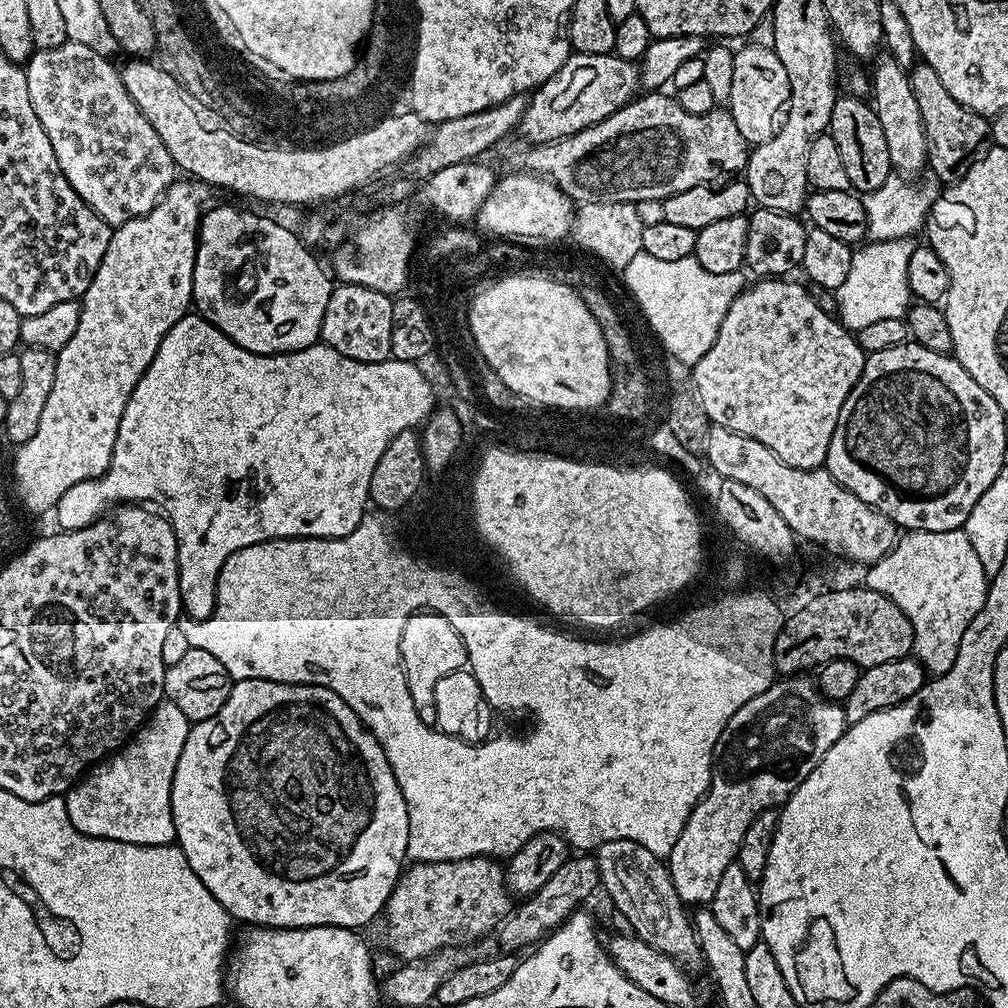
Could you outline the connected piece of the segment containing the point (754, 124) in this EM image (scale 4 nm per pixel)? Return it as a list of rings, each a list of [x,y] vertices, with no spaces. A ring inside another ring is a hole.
[[[771,47],[744,48],[734,55],[734,83],[730,89],[727,107],[738,126],[738,134],[750,146],[769,140],[776,133],[782,109],[787,105],[790,94],[790,78],[786,78],[786,66],[778,62]]]

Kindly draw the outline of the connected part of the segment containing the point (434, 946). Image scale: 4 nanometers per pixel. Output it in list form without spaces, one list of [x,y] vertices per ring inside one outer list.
[[[475,856],[474,858],[462,858],[461,860],[447,860],[446,862],[412,862],[401,871],[400,877],[396,879],[394,890],[390,894],[386,905],[386,917],[388,916],[388,948],[397,956],[397,961],[411,962],[414,960],[425,960],[428,956],[433,956],[435,952],[440,952],[444,948],[463,948],[471,946],[484,939],[496,929],[499,920],[511,912],[514,907],[513,897],[508,891],[508,885],[504,882],[504,868],[501,867],[493,857]]]

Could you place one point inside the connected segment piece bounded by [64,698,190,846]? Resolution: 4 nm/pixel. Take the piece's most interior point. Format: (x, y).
(128, 797)

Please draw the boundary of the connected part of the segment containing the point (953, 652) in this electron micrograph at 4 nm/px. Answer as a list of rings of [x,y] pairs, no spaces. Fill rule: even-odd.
[[[965,529],[903,533],[896,545],[865,569],[863,587],[895,602],[911,622],[913,655],[925,671],[937,676],[957,660],[966,626],[985,604],[988,582]]]

